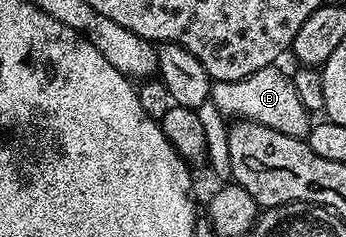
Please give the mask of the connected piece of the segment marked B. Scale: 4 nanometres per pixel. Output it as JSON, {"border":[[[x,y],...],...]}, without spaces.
{"border":[[[273,64],[257,70],[246,78],[240,78],[236,82],[214,81],[212,85],[212,102],[222,112],[226,119],[241,119],[243,121],[255,121],[264,127],[272,127],[276,131],[284,131],[284,135],[305,138],[310,132],[312,124],[311,114],[307,113],[304,103],[300,103],[300,95],[296,95],[296,87],[289,76],[286,77]]]}

